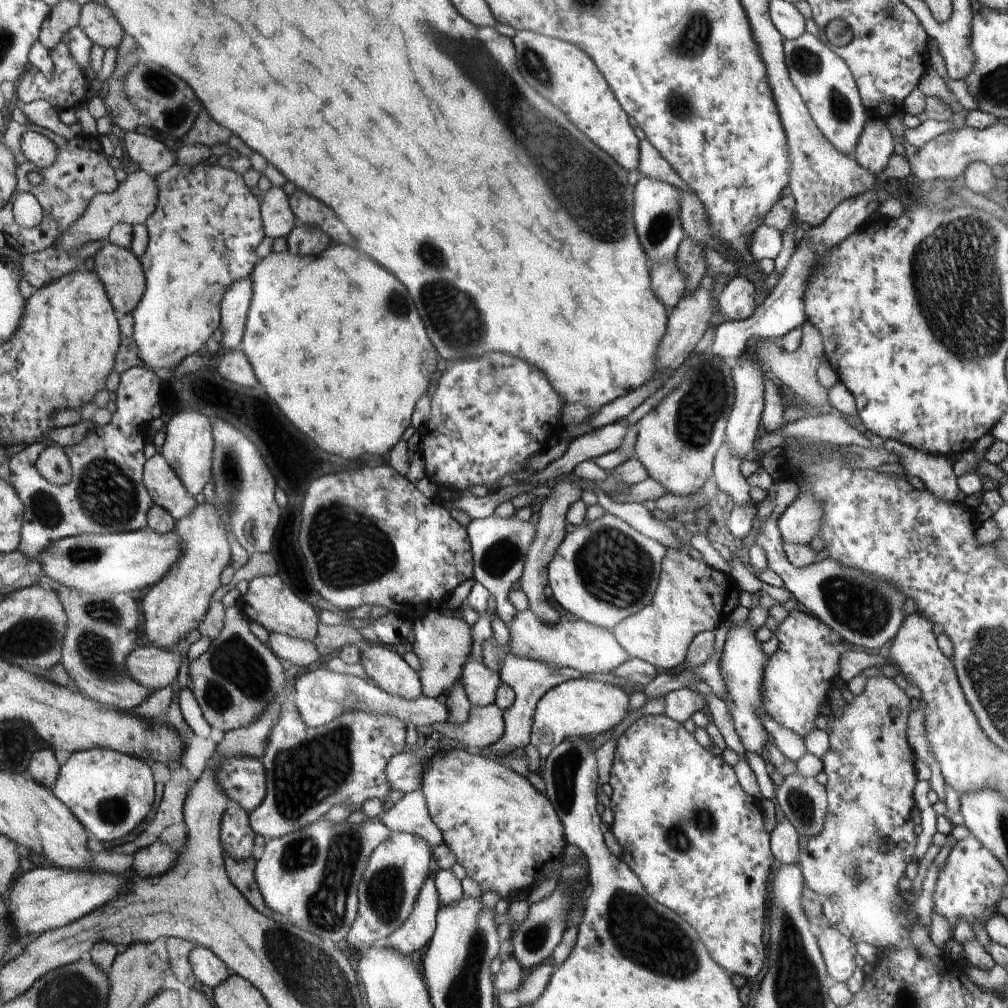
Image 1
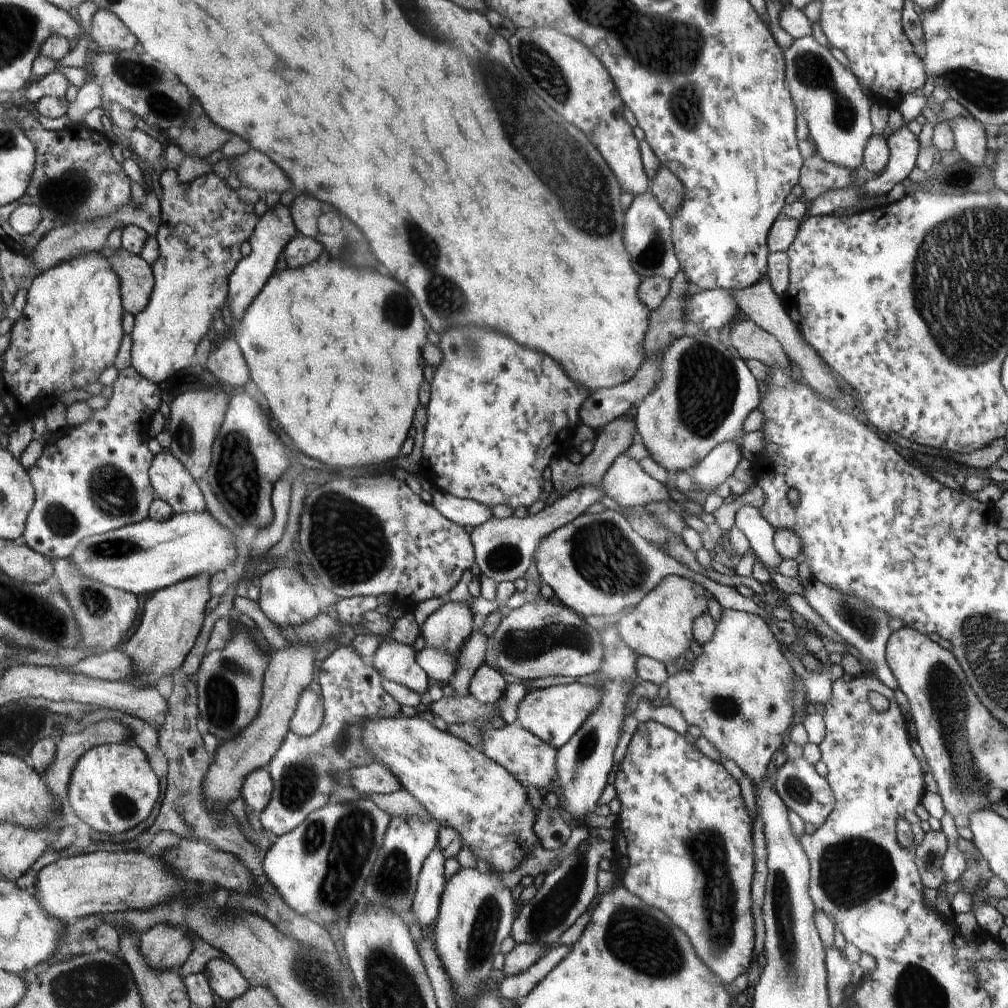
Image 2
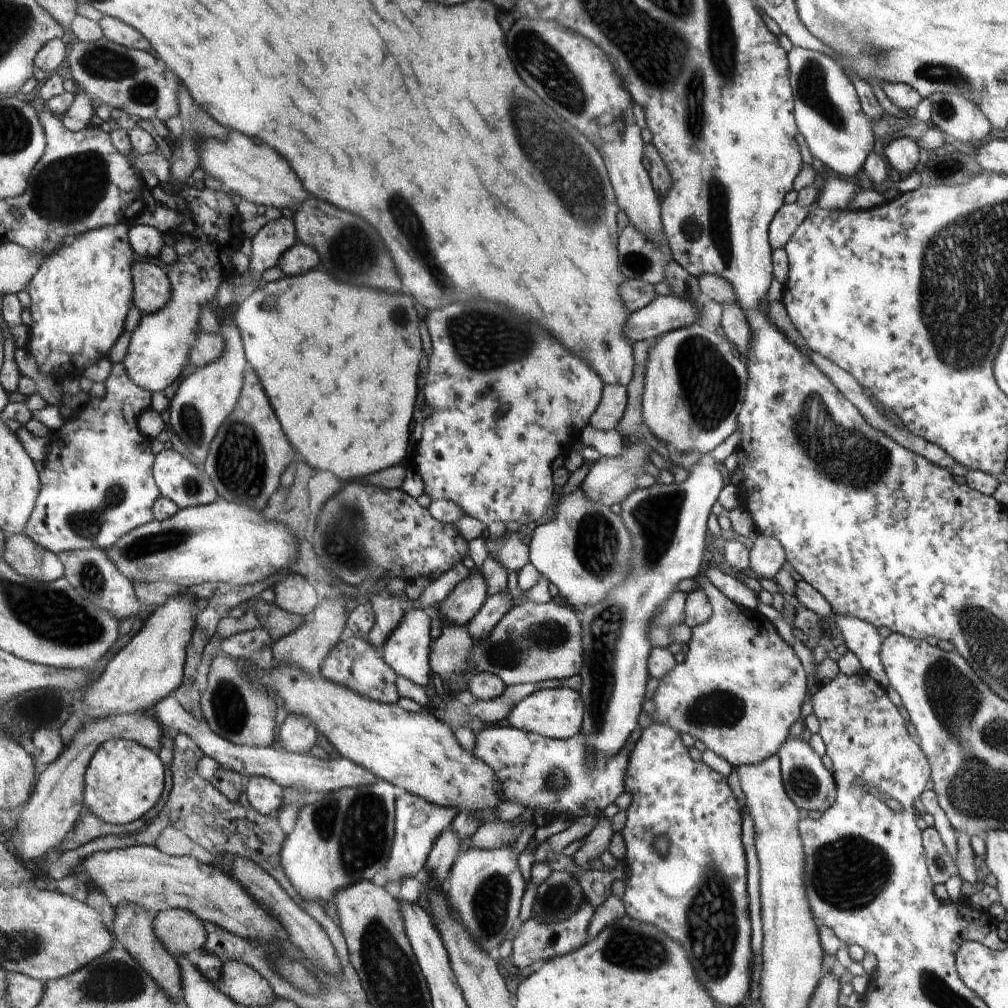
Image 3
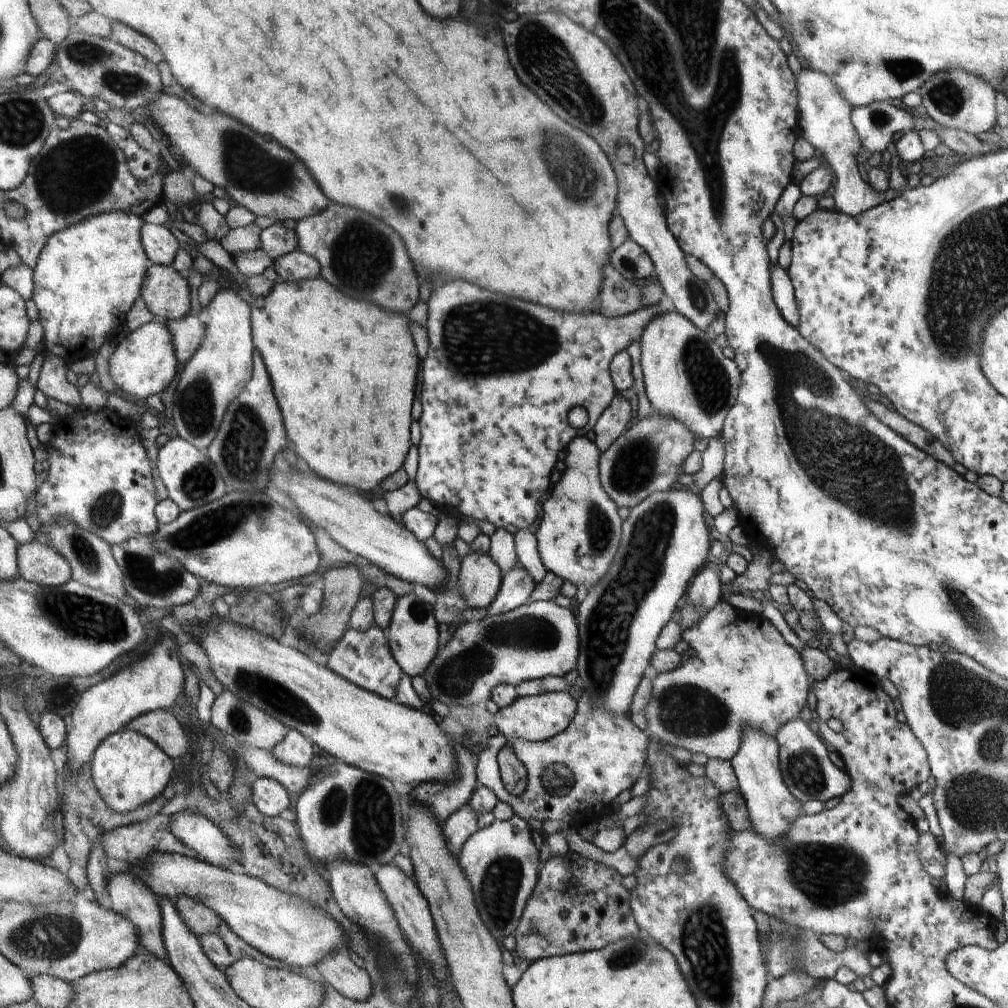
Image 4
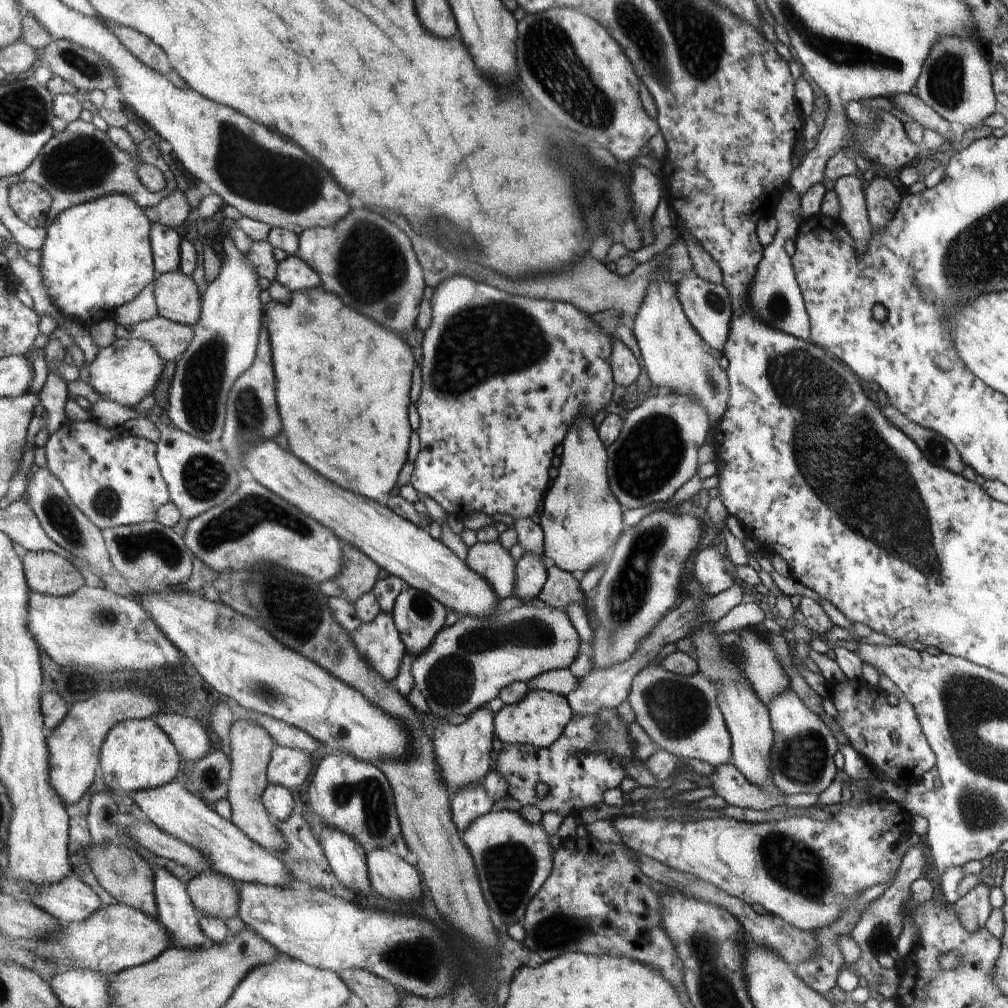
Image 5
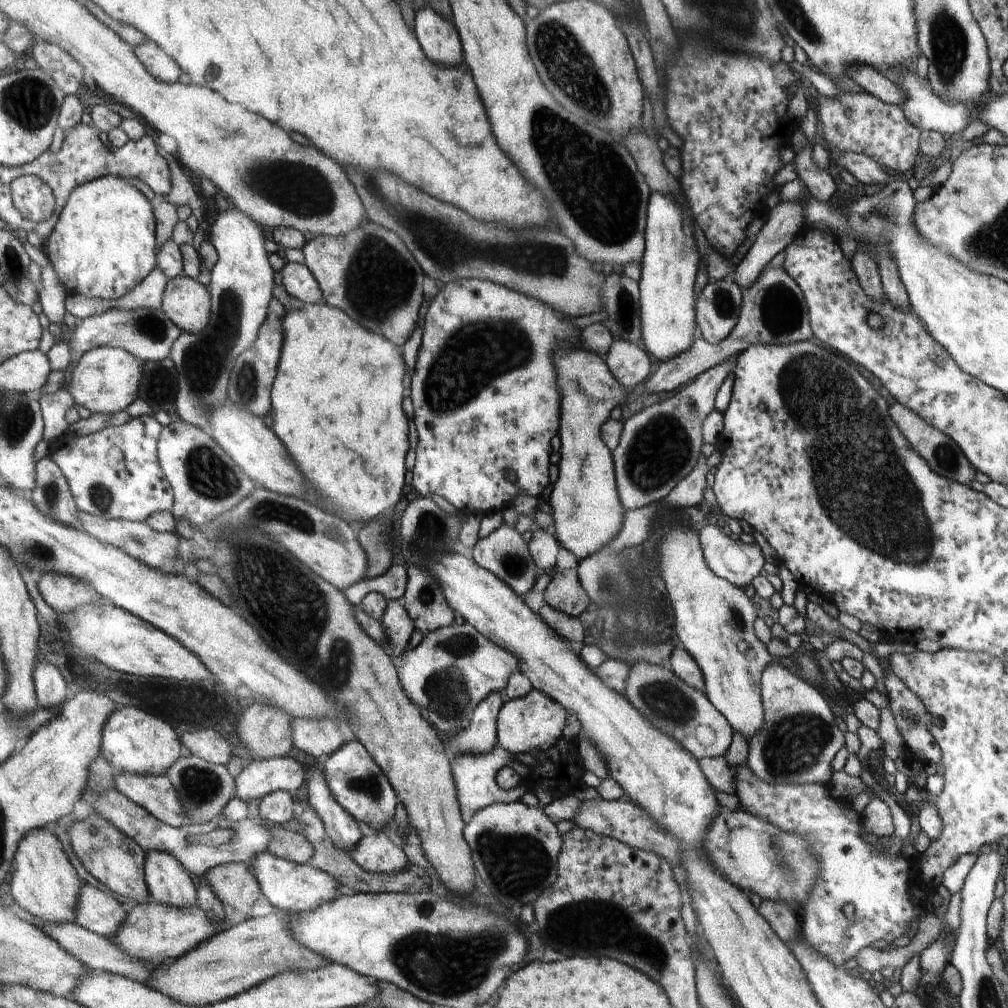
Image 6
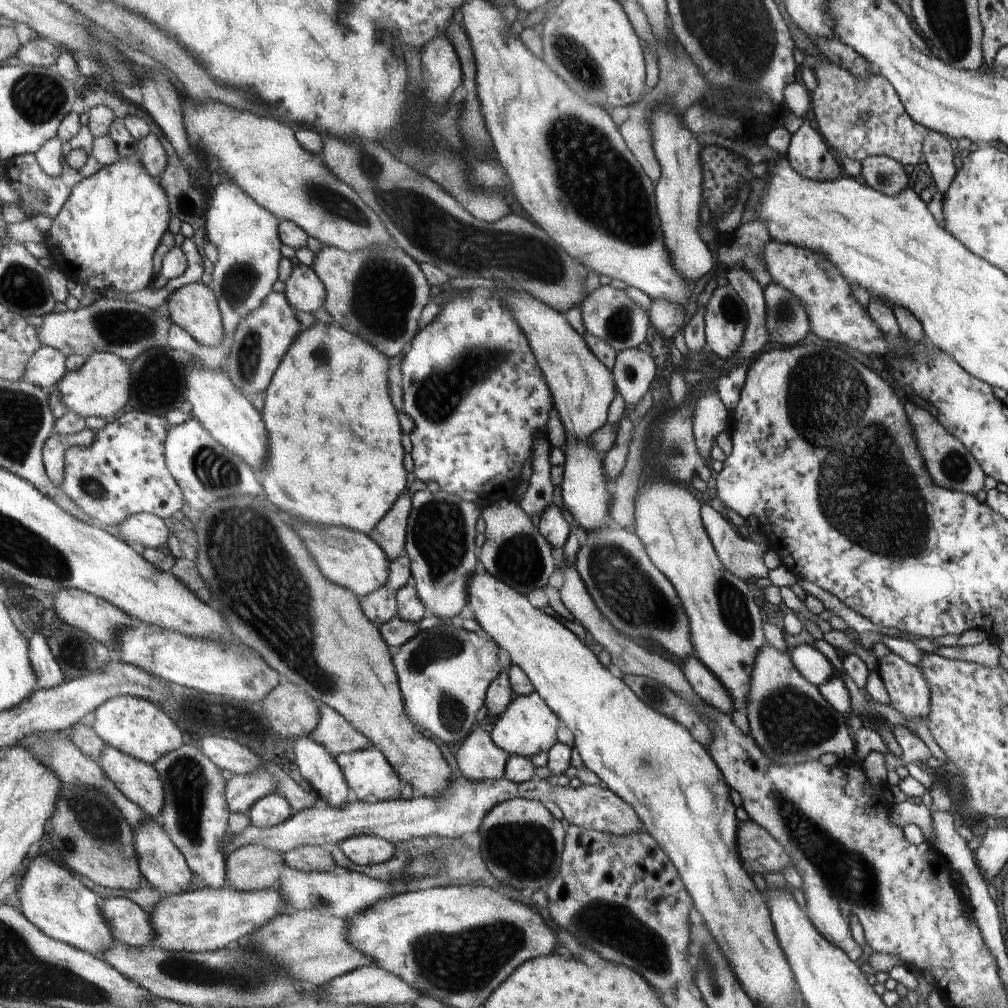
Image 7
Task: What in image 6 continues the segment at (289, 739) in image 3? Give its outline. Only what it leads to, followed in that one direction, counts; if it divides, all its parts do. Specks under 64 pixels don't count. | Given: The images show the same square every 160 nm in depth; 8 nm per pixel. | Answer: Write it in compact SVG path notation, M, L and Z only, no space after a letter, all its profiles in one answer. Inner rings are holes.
M289 757L252 760L245 763L242 772L234 778L234 790L236 790L236 797L247 804L260 800L272 792L284 791L294 795L304 782L304 774L303 766Z

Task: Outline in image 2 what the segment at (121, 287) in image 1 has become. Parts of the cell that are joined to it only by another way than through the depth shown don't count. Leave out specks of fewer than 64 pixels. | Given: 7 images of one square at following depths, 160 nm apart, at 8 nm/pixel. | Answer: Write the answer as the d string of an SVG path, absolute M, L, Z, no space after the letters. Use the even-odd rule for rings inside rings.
M123 246L111 252L108 259L122 279L125 309L133 315L142 313L155 286L155 273L150 270L150 264Z

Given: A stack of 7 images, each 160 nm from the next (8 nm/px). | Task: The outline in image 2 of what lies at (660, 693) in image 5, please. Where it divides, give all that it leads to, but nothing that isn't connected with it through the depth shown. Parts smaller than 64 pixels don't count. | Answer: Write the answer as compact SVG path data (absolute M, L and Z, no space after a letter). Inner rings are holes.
M722 608L724 611L718 625L715 626L716 632L713 634L713 639L702 645L703 654L699 657L689 657L694 664L693 669L688 671L680 665L680 671L674 676L667 678L668 696L666 702L674 705L686 719L686 722L692 726L698 726L704 735L720 752L721 756L728 757L733 760L736 766L746 776L750 777L754 787L758 787L764 780L766 772L768 772L768 764L772 760L772 754L778 750L778 747L783 743L783 736L788 732L790 724L792 724L792 716L794 716L794 694L795 694L795 680L792 680L792 672L790 672L790 664L786 662L786 658L780 652L780 644L774 640L769 624L764 626L764 619L757 614L747 613L744 611L735 611Z

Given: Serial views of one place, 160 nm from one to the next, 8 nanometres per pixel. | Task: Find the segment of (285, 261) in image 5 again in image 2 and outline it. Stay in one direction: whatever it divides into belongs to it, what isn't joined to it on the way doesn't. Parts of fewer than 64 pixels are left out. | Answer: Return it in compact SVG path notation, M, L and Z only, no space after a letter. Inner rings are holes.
M298 232L294 240L283 249L282 257L288 267L301 267L323 258L325 248L319 240Z

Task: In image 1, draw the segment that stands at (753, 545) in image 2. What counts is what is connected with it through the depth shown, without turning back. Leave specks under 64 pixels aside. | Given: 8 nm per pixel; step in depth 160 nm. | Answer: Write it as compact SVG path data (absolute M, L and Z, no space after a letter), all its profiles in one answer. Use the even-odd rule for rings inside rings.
M723 443L715 458L715 473L717 488L724 491L734 501L735 507L745 505L750 500L746 479L740 473L743 460L735 455L726 443ZM782 477L775 484L777 492L776 505L773 513L762 523L762 530L755 534L758 543L767 554L770 568L783 580L786 588L797 602L802 602L816 618L827 623L851 645L866 650L883 648L894 640L906 620L902 605L908 598L894 585L881 581L878 577L866 571L855 569L835 561L832 557L824 558L818 563L805 567L794 566L783 549L777 520L786 508L797 499L800 494L798 484L791 478Z

